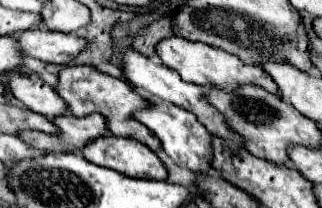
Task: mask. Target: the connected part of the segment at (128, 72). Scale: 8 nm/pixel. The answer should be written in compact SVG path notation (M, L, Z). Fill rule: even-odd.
M130 50L124 54L124 78L136 86L136 88L144 88L148 94L152 96L158 96L160 100L166 100L170 104L176 104L176 106L182 106L186 110L190 110L204 126L206 130L212 134L212 136L218 136L222 140L230 140L234 142L236 148L244 148L244 142L240 142L240 138L232 138L232 134L228 134L228 126L224 126L224 118L220 118L220 114L216 114L216 110L212 110L212 104L210 102L204 102L204 88L202 86L196 86L196 84L188 84L184 82L174 70L166 68L162 62L158 64L156 58L146 58L142 56L138 50Z

